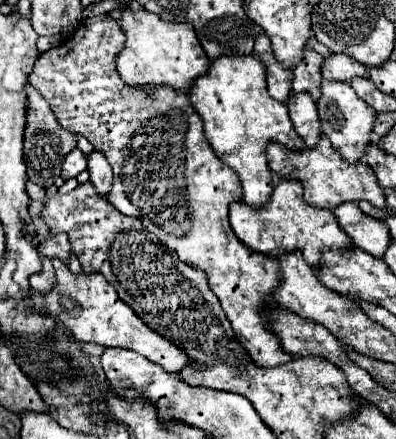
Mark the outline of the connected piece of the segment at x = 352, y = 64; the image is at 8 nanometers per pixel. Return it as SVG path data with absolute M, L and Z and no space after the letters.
M333 54L329 60L323 62L323 78L325 80L351 82L355 76L369 78L369 72L365 66L361 66L353 58L347 58L345 54Z

